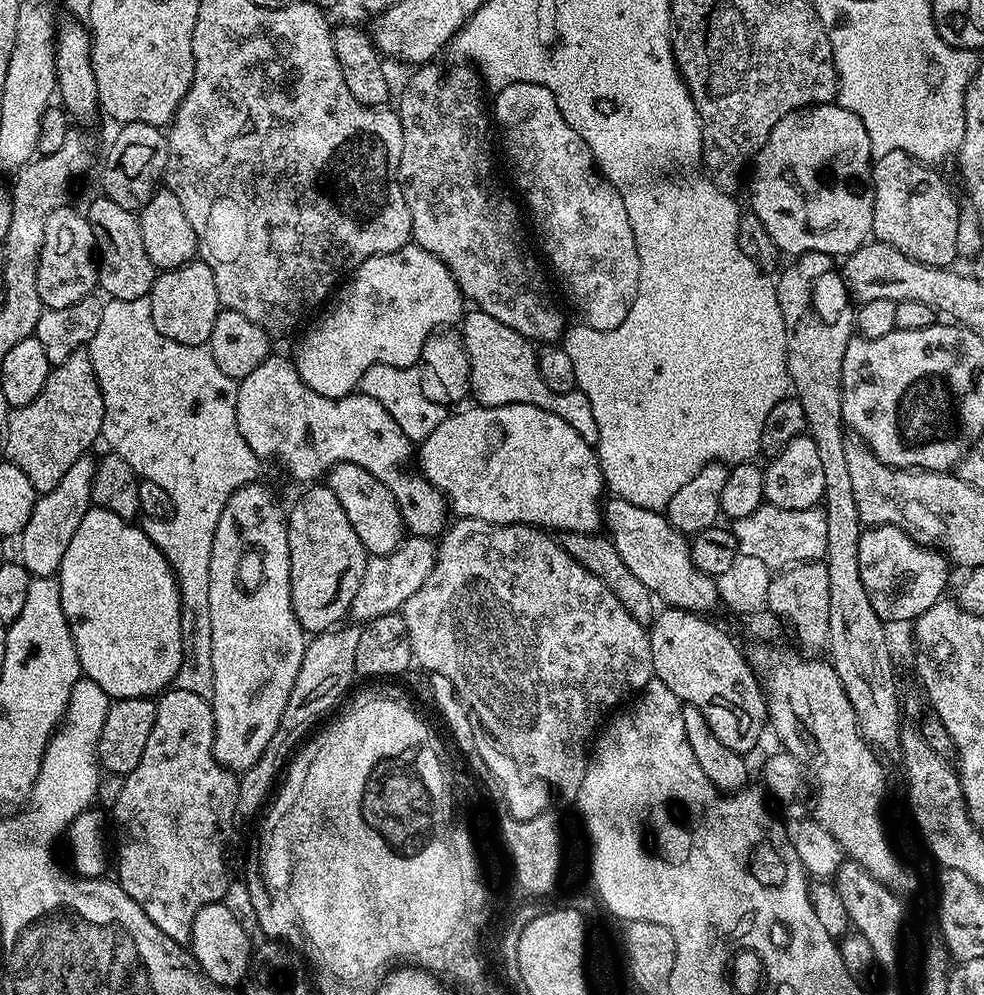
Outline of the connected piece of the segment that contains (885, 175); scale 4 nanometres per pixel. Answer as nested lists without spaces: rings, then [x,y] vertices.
[[[891,152],[885,156],[879,157],[873,163],[870,173],[870,187],[872,189],[872,236],[879,243],[889,244],[892,248],[897,248],[902,254],[906,254],[910,259],[917,260],[923,264],[928,264],[931,268],[947,268],[953,262],[952,259],[956,256],[956,243],[960,240],[960,208],[956,205],[956,200],[952,197],[950,189],[944,185],[944,180],[932,168],[927,168],[929,165],[923,160],[916,160],[910,154],[905,152]]]

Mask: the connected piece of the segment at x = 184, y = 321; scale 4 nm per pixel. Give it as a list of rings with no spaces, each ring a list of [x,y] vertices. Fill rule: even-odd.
[[[197,258],[180,268],[161,271],[152,283],[150,299],[154,326],[158,326],[158,330],[166,334],[166,338],[183,344],[207,345],[214,330],[216,315],[222,309],[218,290],[214,286],[214,274],[203,260]]]

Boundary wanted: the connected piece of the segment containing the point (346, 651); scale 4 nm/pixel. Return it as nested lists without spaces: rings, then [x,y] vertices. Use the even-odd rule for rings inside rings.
[[[351,627],[335,628],[319,633],[307,643],[302,666],[299,668],[298,678],[294,682],[294,689],[292,689],[290,698],[287,700],[286,709],[280,716],[279,730],[270,740],[266,750],[259,756],[258,762],[248,768],[239,779],[238,810],[243,815],[244,813],[254,813],[266,796],[271,795],[282,769],[287,765],[295,750],[309,737],[316,720],[339,702],[351,686],[353,678],[356,678],[356,658],[360,631],[357,627]]]

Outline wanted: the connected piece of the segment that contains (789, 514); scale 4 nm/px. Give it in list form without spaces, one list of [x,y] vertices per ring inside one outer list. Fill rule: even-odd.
[[[763,504],[752,515],[733,521],[737,551],[764,562],[771,570],[782,570],[797,563],[823,557],[826,548],[826,518],[821,507],[786,511],[782,507]]]

